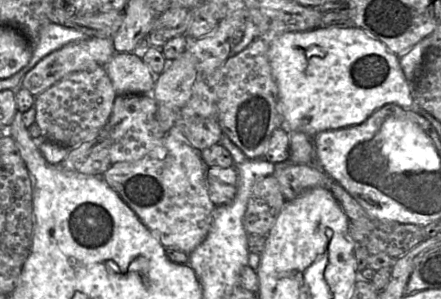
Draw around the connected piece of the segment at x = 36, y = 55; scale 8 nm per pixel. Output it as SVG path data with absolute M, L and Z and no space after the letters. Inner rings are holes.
M56 23L45 24L33 43L33 52L30 61L27 64L27 72L36 66L45 56L64 45L85 39L88 36L85 33L77 31L74 28L66 27Z

